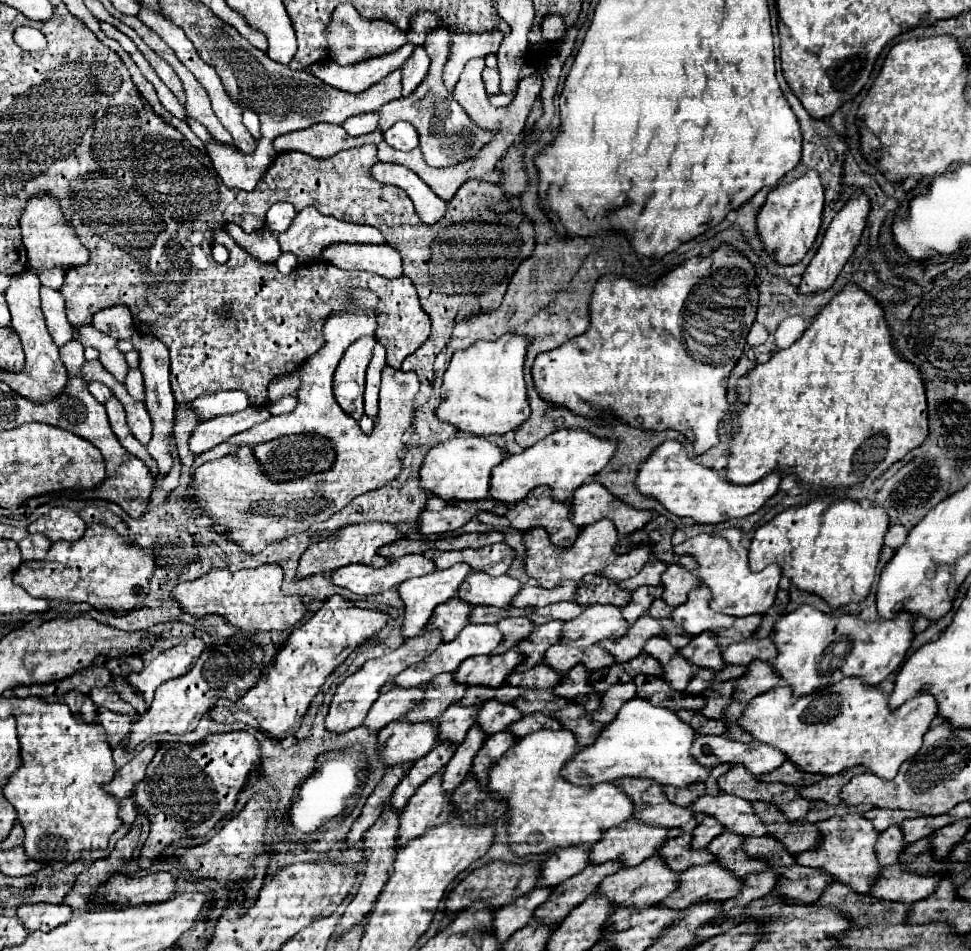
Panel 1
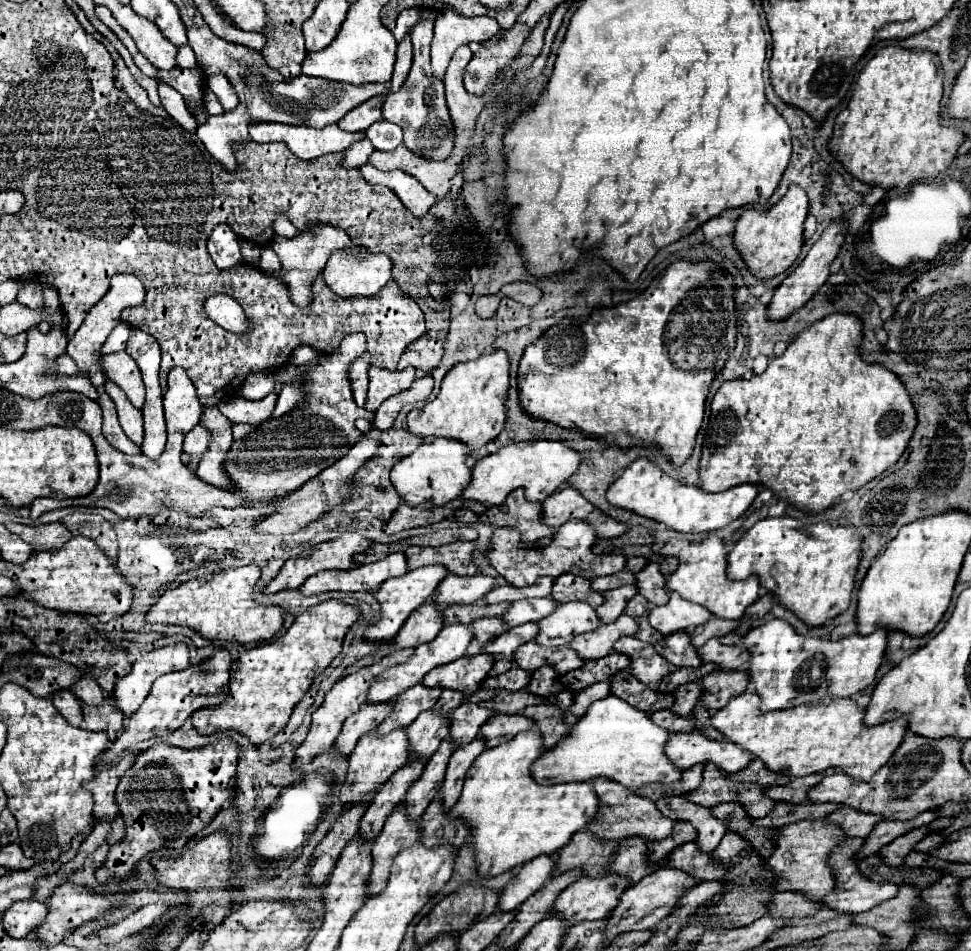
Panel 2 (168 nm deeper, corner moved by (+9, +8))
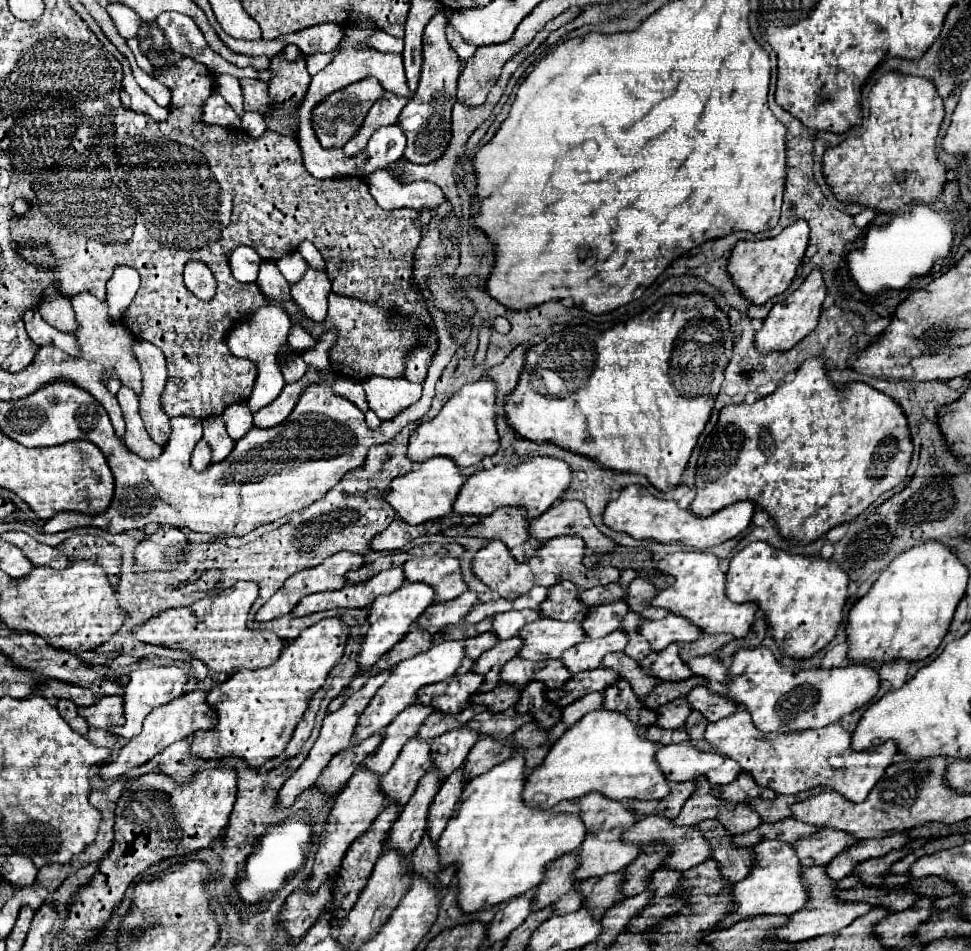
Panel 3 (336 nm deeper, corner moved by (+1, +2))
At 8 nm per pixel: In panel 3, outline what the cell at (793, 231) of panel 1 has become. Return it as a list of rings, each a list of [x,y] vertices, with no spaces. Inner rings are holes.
[[[806,220],[792,222],[774,238],[762,240],[740,240],[728,260],[728,272],[740,292],[754,304],[764,304],[772,296],[782,294],[796,276],[796,270],[804,258],[806,246],[810,240],[810,228]]]

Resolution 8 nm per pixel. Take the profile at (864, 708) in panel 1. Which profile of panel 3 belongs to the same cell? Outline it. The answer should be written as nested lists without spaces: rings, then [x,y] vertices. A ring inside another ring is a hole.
[[[738,708],[736,714],[708,724],[704,738],[714,746],[716,752],[722,752],[740,762],[742,770],[750,772],[760,786],[768,786],[778,794],[798,794],[816,786],[830,786],[854,802],[866,800],[874,784],[882,778],[884,770],[898,756],[898,746],[894,740],[888,740],[870,750],[856,752],[852,748],[852,734],[840,722],[818,730],[758,738],[758,728],[754,726],[746,708]]]

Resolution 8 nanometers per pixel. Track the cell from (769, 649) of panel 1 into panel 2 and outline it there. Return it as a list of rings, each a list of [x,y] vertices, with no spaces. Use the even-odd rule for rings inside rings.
[[[710,640],[698,648],[698,654],[704,662],[712,662],[720,666],[720,670],[746,670],[744,664],[750,660],[750,654],[742,646],[724,646],[718,640]]]

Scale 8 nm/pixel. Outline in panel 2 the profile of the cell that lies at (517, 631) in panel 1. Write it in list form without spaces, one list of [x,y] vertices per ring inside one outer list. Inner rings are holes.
[[[480,618],[470,624],[474,630],[474,642],[470,642],[470,650],[466,650],[466,656],[476,656],[482,652],[482,646],[504,632],[502,618]]]

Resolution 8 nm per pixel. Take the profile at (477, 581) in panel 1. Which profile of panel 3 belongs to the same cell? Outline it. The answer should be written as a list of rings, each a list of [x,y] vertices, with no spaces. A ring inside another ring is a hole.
[[[466,590],[462,596],[446,602],[436,602],[426,608],[426,612],[416,620],[416,626],[424,630],[436,632],[442,630],[446,624],[458,624],[474,606],[478,604],[478,594]]]

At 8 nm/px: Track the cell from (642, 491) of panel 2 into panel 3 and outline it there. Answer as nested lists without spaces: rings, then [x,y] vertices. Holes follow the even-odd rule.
[[[632,484],[632,486],[626,486],[620,492],[620,496],[606,506],[604,522],[612,530],[626,532],[634,538],[652,538],[658,542],[680,542],[686,546],[694,546],[698,550],[706,550],[744,532],[752,520],[752,514],[754,514],[754,504],[744,500],[744,502],[726,506],[720,512],[714,512],[712,516],[696,516],[692,510],[680,508],[676,500],[656,498],[644,486]]]

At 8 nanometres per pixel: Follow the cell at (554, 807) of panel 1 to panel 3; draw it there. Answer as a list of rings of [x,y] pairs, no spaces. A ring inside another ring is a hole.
[[[516,752],[512,758],[496,764],[494,768],[490,768],[488,772],[472,778],[466,786],[464,786],[464,792],[462,792],[462,798],[460,798],[460,806],[458,806],[458,812],[452,814],[452,820],[448,822],[446,830],[442,832],[440,840],[438,840],[438,852],[442,852],[442,860],[446,860],[446,864],[450,864],[450,860],[458,860],[458,904],[464,912],[474,912],[474,910],[484,910],[492,904],[500,904],[504,900],[510,900],[514,896],[520,896],[528,890],[532,890],[534,886],[538,886],[542,882],[542,878],[546,876],[546,864],[556,860],[558,856],[562,856],[562,852],[572,852],[576,848],[582,846],[582,840],[586,836],[586,828],[580,820],[580,806],[576,800],[562,800],[556,808],[552,810],[542,810],[542,808],[534,808],[534,806],[528,806],[522,798],[522,790],[524,790],[524,784],[526,784],[526,758],[524,758],[524,752]]]

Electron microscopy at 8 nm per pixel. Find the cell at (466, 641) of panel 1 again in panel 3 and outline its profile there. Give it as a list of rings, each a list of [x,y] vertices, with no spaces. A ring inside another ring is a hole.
[[[452,640],[452,642],[440,642],[434,644],[430,650],[426,650],[424,654],[418,654],[414,658],[402,660],[394,672],[390,674],[390,678],[378,688],[378,692],[374,694],[372,702],[368,704],[366,712],[362,712],[360,722],[358,722],[358,732],[354,734],[354,740],[364,740],[372,734],[382,732],[382,728],[386,728],[406,706],[414,704],[418,700],[418,690],[426,684],[434,684],[440,680],[448,680],[456,674],[456,670],[460,668],[460,662],[464,660],[464,642],[462,640]]]

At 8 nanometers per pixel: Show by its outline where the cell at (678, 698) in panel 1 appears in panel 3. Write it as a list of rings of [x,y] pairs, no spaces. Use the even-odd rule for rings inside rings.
[[[618,680],[608,690],[604,690],[604,708],[624,712],[626,716],[630,716],[630,720],[634,720],[634,724],[640,726],[654,724],[658,720],[658,714],[654,710],[646,708],[640,700],[636,700],[636,694],[626,680]]]

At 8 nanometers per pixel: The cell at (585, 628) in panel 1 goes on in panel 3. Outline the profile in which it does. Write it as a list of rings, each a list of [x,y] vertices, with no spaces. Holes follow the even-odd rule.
[[[540,618],[532,624],[526,624],[520,630],[520,636],[524,636],[524,646],[522,654],[518,656],[526,660],[560,658],[564,650],[586,640],[586,632],[578,620],[562,622],[552,618]]]

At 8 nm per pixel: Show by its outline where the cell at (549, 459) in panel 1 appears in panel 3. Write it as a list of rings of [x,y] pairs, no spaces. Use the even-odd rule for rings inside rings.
[[[536,456],[516,466],[512,462],[504,462],[490,470],[474,472],[462,486],[462,492],[454,502],[454,512],[486,516],[502,506],[526,506],[528,520],[532,520],[544,514],[562,496],[562,492],[566,492],[570,482],[572,482],[572,468],[560,458]]]

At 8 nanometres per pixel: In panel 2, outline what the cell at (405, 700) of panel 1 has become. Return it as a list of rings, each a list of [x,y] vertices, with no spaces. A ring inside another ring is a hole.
[[[364,704],[364,706],[360,706],[360,710],[356,714],[346,718],[346,722],[334,742],[338,752],[342,756],[348,756],[354,750],[356,742],[364,734],[378,728],[378,724],[390,714],[390,708],[392,708],[392,704]]]

